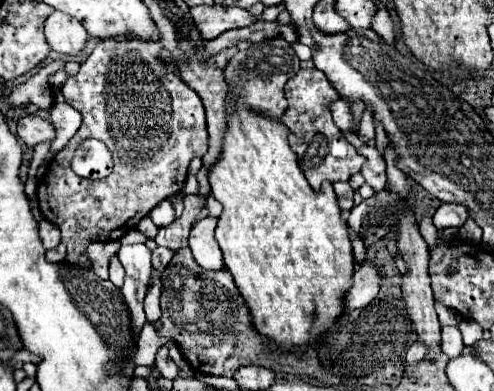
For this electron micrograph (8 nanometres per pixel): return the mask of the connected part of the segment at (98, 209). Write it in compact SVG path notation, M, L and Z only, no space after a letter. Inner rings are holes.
M133 35L99 41L91 57L85 63L81 63L79 73L75 77L69 77L61 87L65 103L69 103L73 109L77 109L83 115L83 125L49 163L47 173L43 175L37 187L37 197L43 217L55 223L63 233L63 243L67 245L67 257L65 257L67 263L85 269L91 267L91 261L85 253L87 243L115 241L121 239L129 229L135 229L135 225L143 217L147 217L155 205L181 193L191 159L203 157L207 153L207 127L205 127L203 103L199 101L199 95L193 89L183 85L179 75L169 73L165 65L157 59L157 53L161 49L163 45L159 41L141 41L141 39L137 41ZM87 137L103 141L107 149L111 149L115 161L111 175L101 181L81 179L71 171L69 165L75 147ZM141 153L151 153L151 155L147 159L141 159Z

